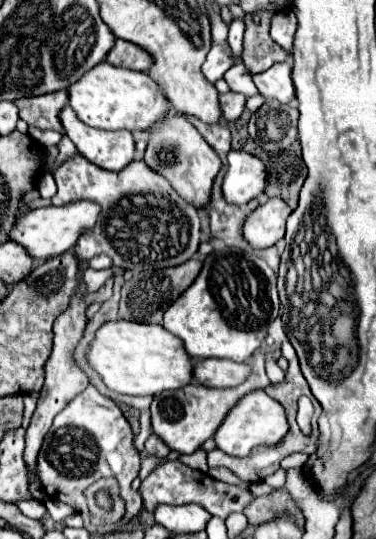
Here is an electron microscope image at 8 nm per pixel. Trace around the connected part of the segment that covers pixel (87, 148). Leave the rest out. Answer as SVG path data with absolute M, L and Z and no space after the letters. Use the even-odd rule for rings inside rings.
M69 105L63 107L59 119L65 129L65 135L75 143L79 153L91 163L107 171L117 171L133 161L135 143L127 129L119 131L93 129L85 125Z

